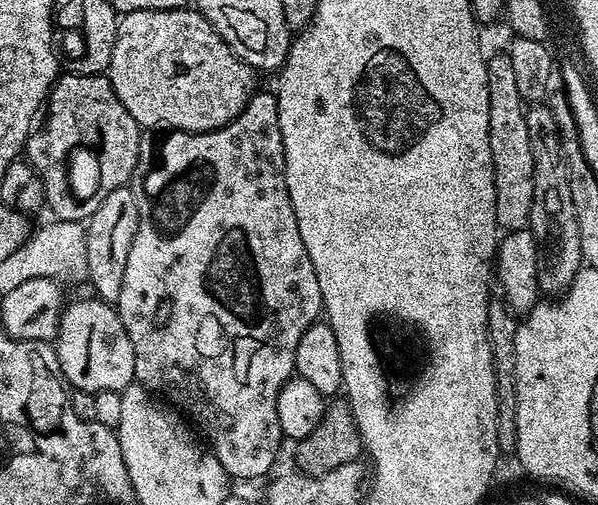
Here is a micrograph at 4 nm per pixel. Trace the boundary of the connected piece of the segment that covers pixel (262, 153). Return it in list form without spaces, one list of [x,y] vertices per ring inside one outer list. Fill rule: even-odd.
[[[254,92],[249,98],[249,102],[245,104],[245,110],[238,115],[235,120],[225,125],[222,129],[212,129],[209,133],[186,133],[184,131],[173,131],[168,134],[169,137],[161,145],[161,154],[157,157],[157,162],[146,171],[141,177],[141,191],[136,194],[138,205],[138,231],[131,243],[130,254],[127,255],[126,270],[123,273],[122,290],[119,291],[119,297],[115,302],[117,314],[121,316],[123,327],[127,331],[127,335],[131,339],[131,347],[135,347],[135,381],[138,385],[145,386],[146,389],[154,394],[166,393],[167,396],[173,397],[172,404],[198,430],[209,436],[208,448],[217,457],[219,463],[223,465],[229,473],[230,478],[241,478],[243,480],[251,480],[253,478],[261,479],[265,472],[272,467],[277,461],[277,452],[281,449],[283,438],[281,428],[279,427],[279,407],[277,406],[277,396],[283,387],[283,383],[287,383],[289,378],[294,376],[295,370],[295,351],[299,347],[299,339],[303,339],[303,331],[307,331],[307,327],[311,327],[322,316],[323,306],[321,303],[321,292],[319,291],[319,279],[315,279],[315,267],[311,267],[311,259],[307,255],[307,247],[303,247],[303,235],[299,235],[299,223],[295,223],[295,211],[291,207],[291,199],[287,195],[287,183],[285,182],[285,152],[283,151],[283,143],[281,142],[281,132],[279,131],[279,111],[277,110],[277,99],[272,92],[261,93]]]

